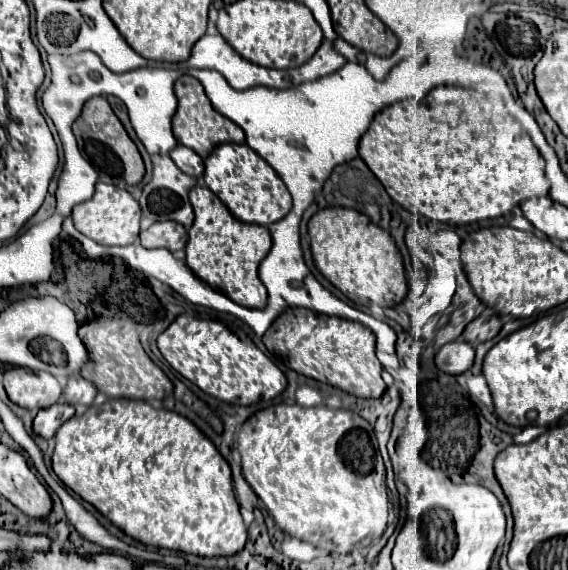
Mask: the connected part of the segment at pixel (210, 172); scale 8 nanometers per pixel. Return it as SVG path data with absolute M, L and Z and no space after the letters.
M224 143L204 161L204 183L230 209L236 219L256 225L272 225L292 209L292 197L276 171L248 145Z

